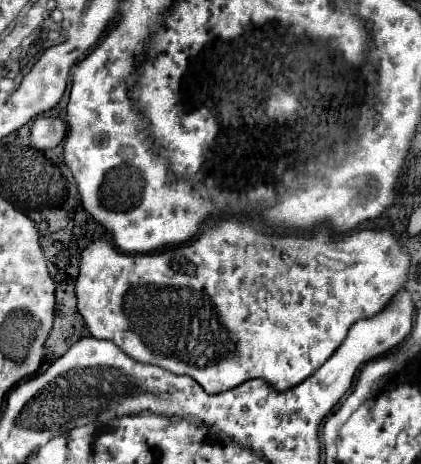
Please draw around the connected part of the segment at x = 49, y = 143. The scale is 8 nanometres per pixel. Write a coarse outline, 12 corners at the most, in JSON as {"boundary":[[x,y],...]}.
{"boundary":[[39,116],[31,126],[37,150],[55,148],[65,138],[63,120]]}

